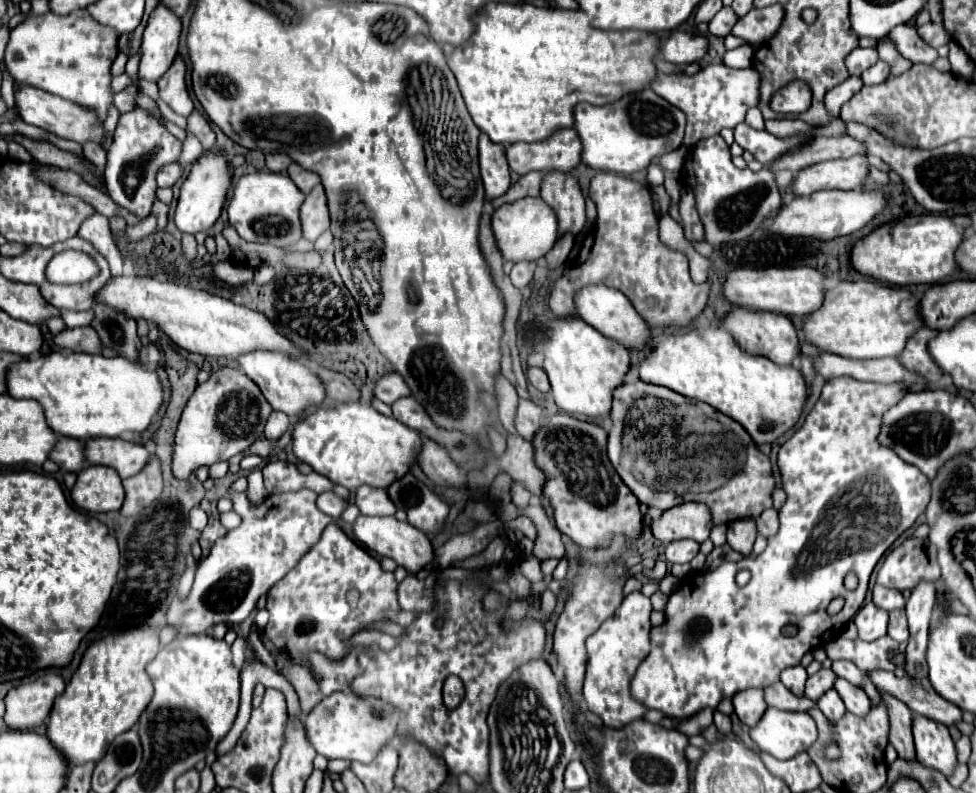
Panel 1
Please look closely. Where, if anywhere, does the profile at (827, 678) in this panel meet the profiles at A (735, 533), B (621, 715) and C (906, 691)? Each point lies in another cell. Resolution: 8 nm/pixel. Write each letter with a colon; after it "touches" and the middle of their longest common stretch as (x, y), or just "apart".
A: apart
B: apart
C: apart

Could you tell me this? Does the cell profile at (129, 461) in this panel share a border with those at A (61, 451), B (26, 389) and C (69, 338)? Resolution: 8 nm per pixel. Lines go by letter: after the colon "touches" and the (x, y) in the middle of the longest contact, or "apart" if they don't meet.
A: touches (83, 452)
B: touches (103, 437)
C: apart

